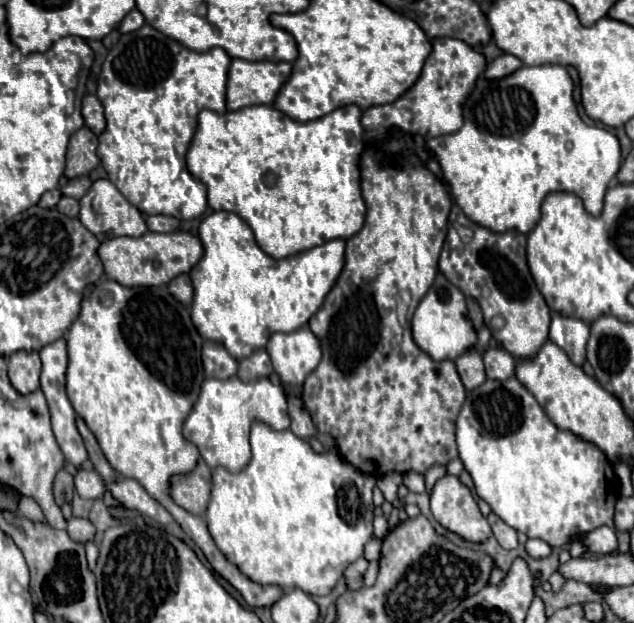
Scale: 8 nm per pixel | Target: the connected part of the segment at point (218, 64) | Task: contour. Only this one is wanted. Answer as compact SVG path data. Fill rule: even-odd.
M150 25L120 35L118 43L108 51L98 75L96 91L106 115L106 129L98 137L96 155L102 161L108 179L136 209L140 209L140 213L194 219L206 211L206 187L186 171L184 155L198 125L198 113L202 109L218 113L226 111L224 73L228 73L228 61L232 61L230 55L220 47L214 47L206 53L196 53L186 49L178 41L162 35ZM140 69L146 69L144 79L140 77Z

